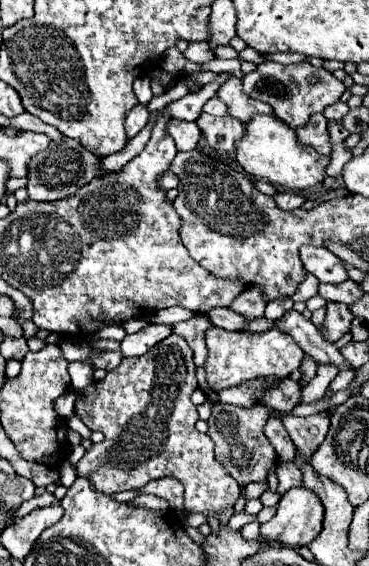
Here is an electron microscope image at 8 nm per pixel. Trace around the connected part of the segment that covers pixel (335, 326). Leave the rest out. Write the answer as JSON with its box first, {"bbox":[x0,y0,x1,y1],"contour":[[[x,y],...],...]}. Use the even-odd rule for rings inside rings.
{"bbox":[325,302,353,342],"contour":[[[327,302],[327,316],[325,316],[325,340],[337,342],[345,332],[349,332],[353,320],[353,312],[347,304],[341,302]]]}

